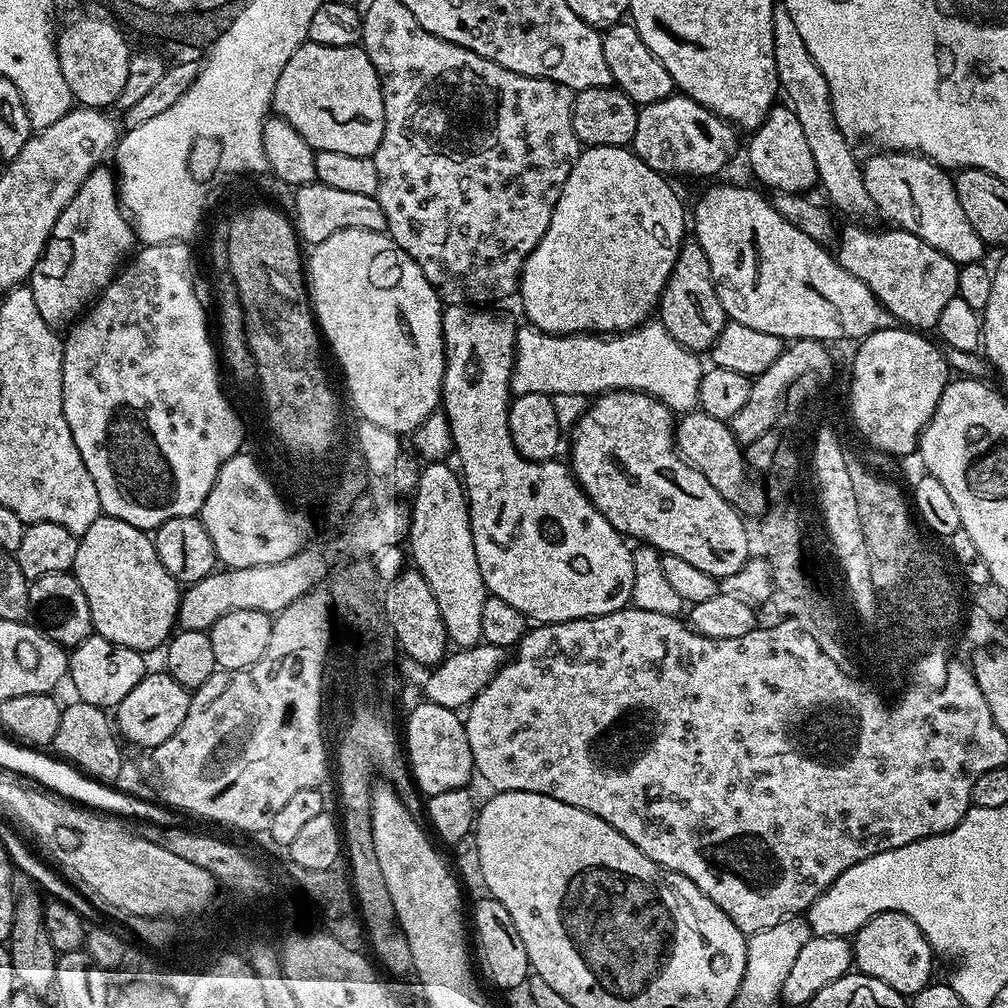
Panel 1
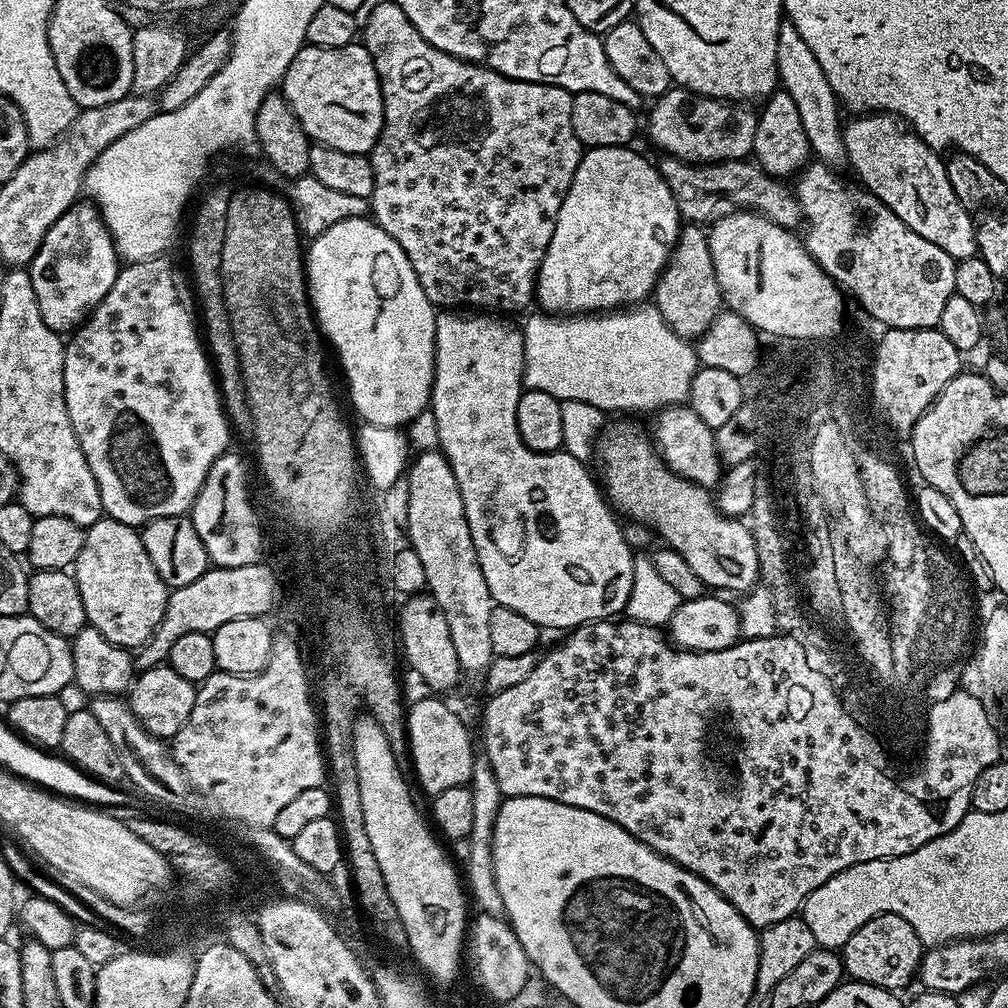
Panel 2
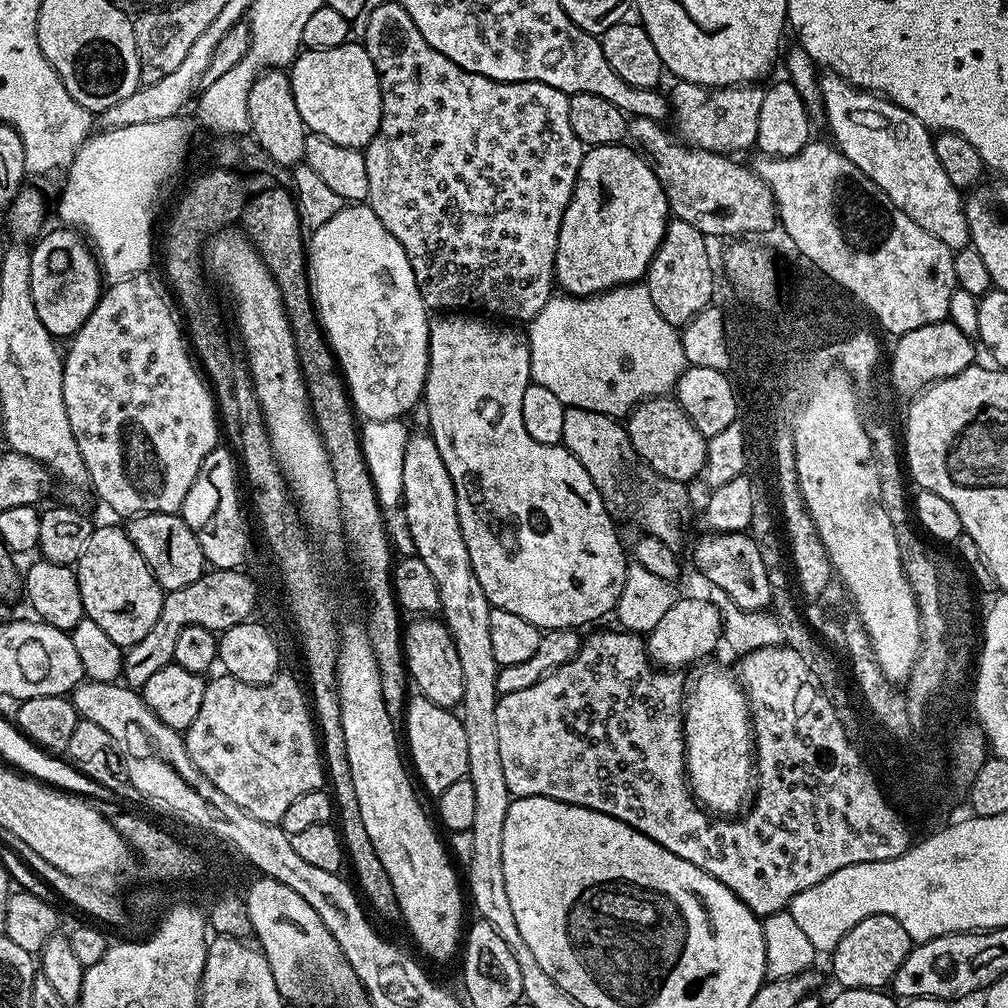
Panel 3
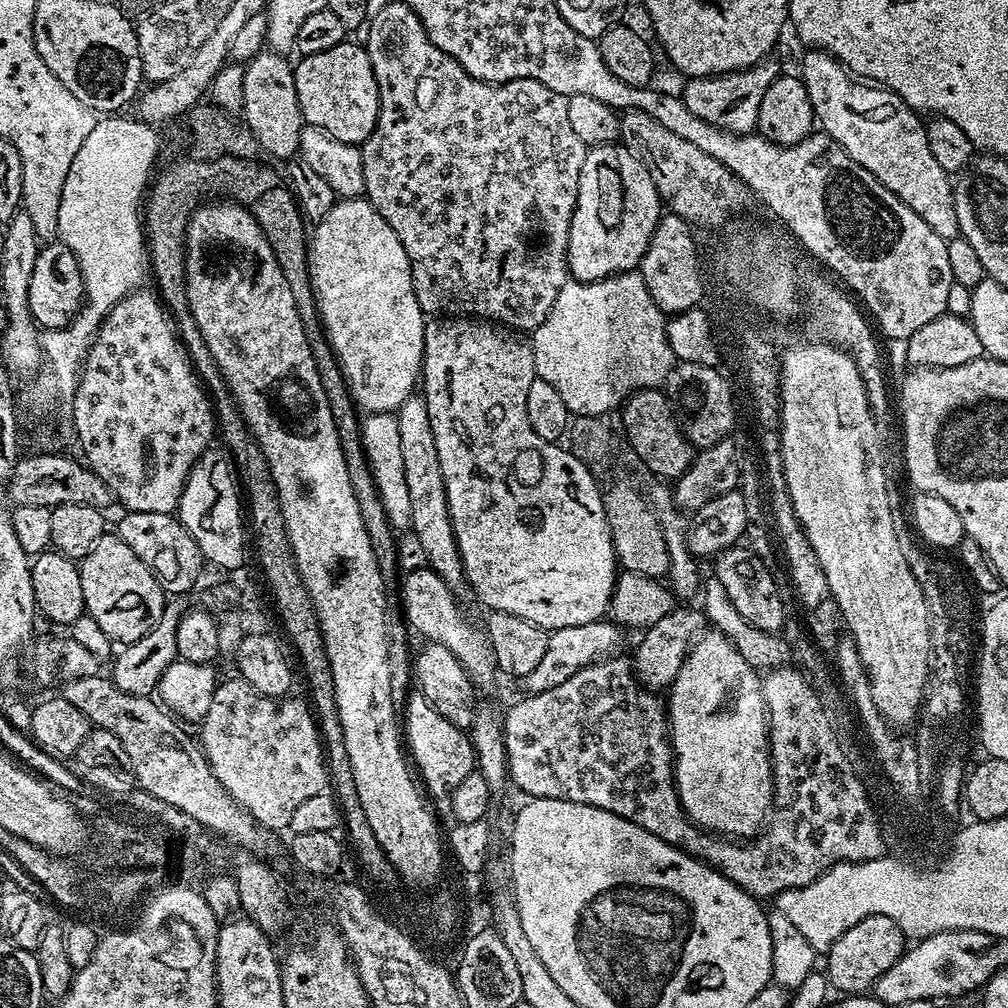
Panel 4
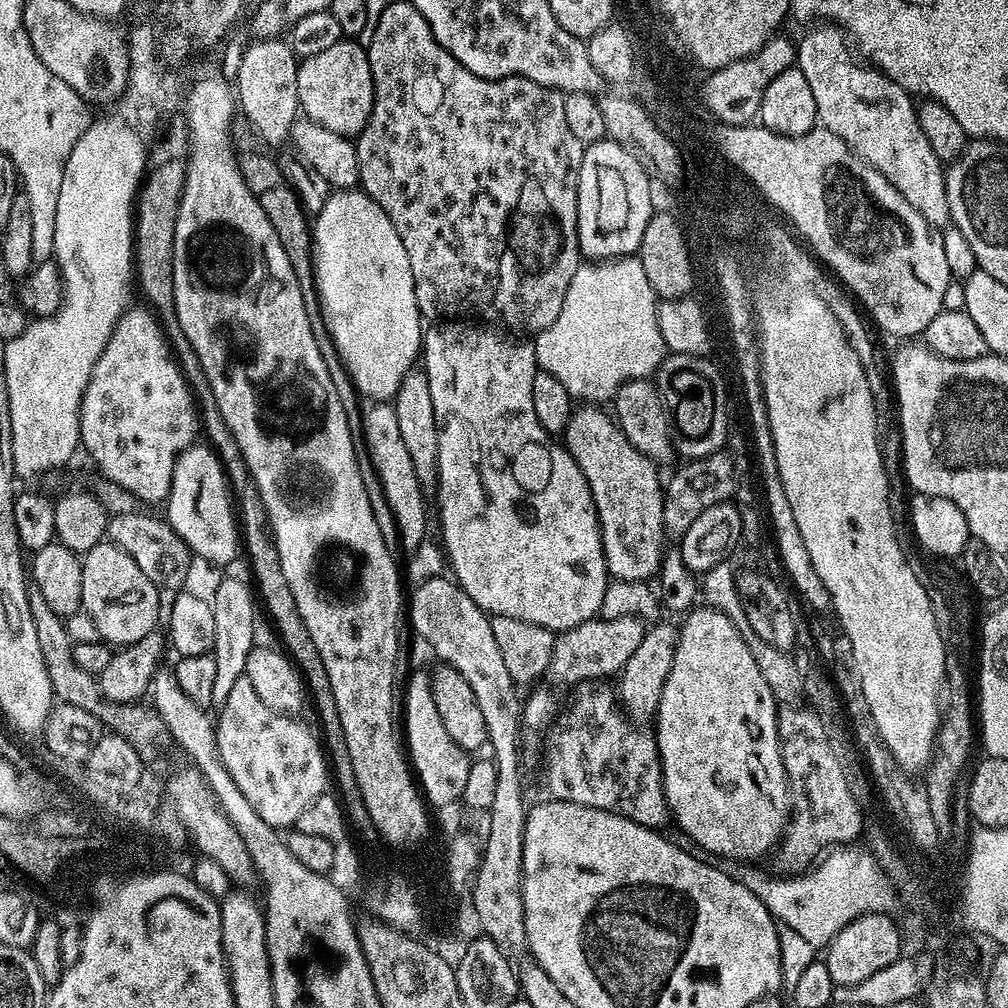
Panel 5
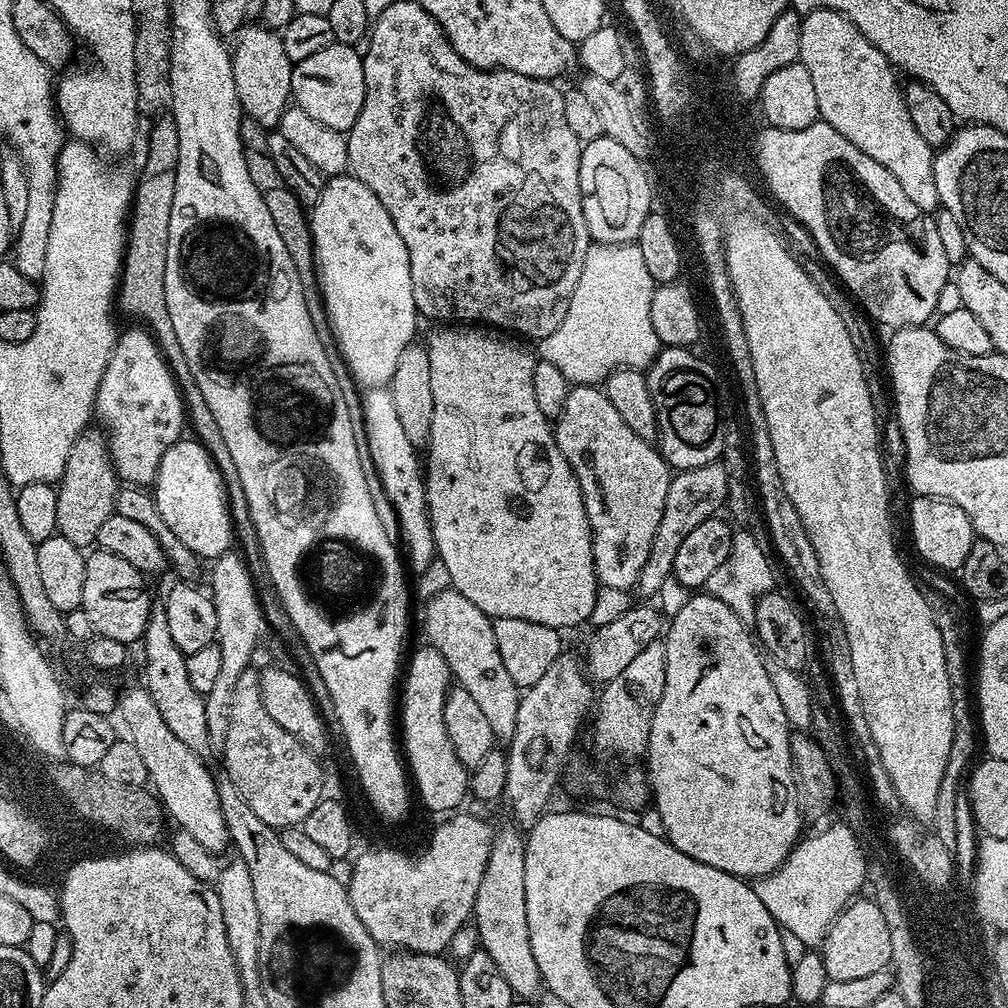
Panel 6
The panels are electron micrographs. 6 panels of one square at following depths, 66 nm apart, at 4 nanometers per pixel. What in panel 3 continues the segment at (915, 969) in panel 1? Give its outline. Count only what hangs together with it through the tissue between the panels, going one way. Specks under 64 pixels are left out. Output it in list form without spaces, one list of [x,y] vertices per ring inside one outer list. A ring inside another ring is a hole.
[[[874,914],[870,918],[862,918],[850,930],[830,953],[832,959],[832,976],[840,983],[841,989],[875,988],[884,990],[891,985],[894,974],[911,954],[914,941],[898,918],[886,914]]]

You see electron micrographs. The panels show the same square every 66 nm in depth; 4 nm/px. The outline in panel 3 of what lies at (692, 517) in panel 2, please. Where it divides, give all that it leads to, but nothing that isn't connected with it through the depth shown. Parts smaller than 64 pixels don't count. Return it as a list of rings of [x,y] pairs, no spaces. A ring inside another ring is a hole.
[[[742,532],[704,534],[704,537],[696,544],[696,568],[709,580],[709,585],[712,588],[722,590],[740,607],[741,612],[763,612],[771,605],[770,578],[768,577],[766,567],[762,564],[758,546],[748,534]]]

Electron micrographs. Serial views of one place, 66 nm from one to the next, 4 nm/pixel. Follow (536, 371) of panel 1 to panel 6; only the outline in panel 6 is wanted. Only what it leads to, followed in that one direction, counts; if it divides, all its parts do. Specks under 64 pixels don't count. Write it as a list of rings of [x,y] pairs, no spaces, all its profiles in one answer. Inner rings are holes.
[[[589,243],[582,278],[578,278],[570,298],[570,310],[566,310],[562,326],[543,340],[542,359],[558,366],[572,386],[603,385],[612,372],[621,368],[647,369],[662,347],[650,322],[653,287],[652,275],[636,243]]]

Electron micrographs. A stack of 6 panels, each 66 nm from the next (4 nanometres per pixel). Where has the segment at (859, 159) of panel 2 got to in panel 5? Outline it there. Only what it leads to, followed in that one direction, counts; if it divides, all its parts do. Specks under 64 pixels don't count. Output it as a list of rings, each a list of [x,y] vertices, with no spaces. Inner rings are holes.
[[[839,27],[809,28],[812,29],[796,44],[795,67],[802,70],[814,94],[817,121],[826,130],[838,134],[838,138],[842,138],[842,142],[852,148],[855,156],[860,156],[867,164],[874,166],[874,170],[878,170],[878,174],[882,174],[882,178],[886,178],[886,182],[890,182],[890,186],[894,186],[894,190],[898,190],[898,194],[902,194],[902,198],[906,198],[906,202],[910,202],[910,206],[914,206],[914,210],[918,210],[918,214],[922,214],[922,218],[926,218],[926,222],[932,225],[933,229],[943,230],[949,227],[952,215],[950,202],[946,202],[946,168],[934,154],[934,150],[930,150],[930,142],[926,142],[922,126],[918,126],[917,105],[912,104],[913,97],[902,85],[885,76],[879,68],[852,60],[851,54],[848,53],[849,37]]]

